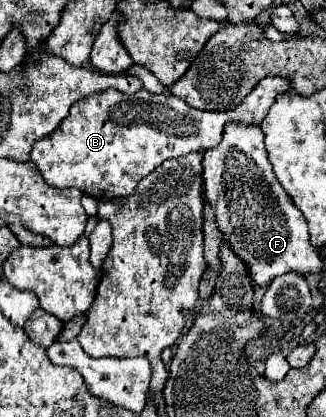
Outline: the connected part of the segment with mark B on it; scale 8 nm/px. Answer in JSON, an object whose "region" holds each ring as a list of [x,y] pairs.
{"region":[[[279,76],[263,78],[237,108],[227,112],[197,110],[173,94],[151,94],[147,90],[125,94],[111,88],[75,102],[59,128],[35,142],[31,160],[49,186],[73,186],[99,202],[127,198],[135,192],[139,180],[167,158],[217,146],[227,122],[259,126],[275,102],[275,96],[287,88],[289,82]]]}

